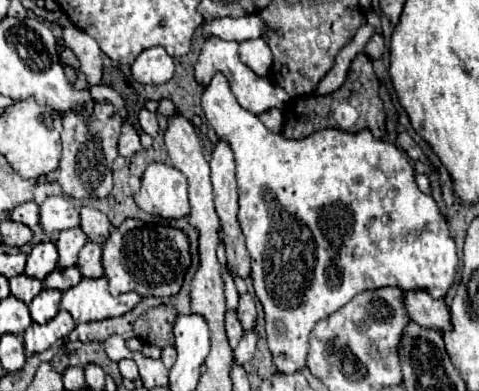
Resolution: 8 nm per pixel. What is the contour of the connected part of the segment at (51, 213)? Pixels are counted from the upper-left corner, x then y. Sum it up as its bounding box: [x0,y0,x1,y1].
[39,197,79,235]

